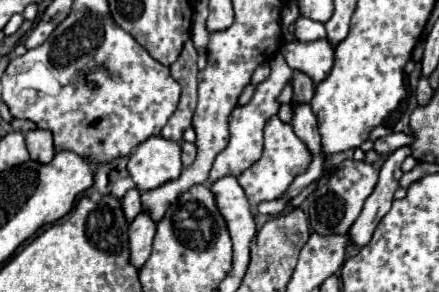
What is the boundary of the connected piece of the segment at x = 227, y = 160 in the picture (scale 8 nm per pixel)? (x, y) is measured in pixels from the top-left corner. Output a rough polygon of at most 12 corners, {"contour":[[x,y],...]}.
{"contour":[[281,52],[245,106],[229,116],[229,144],[209,184],[239,176],[263,154],[263,128],[293,76]]}

